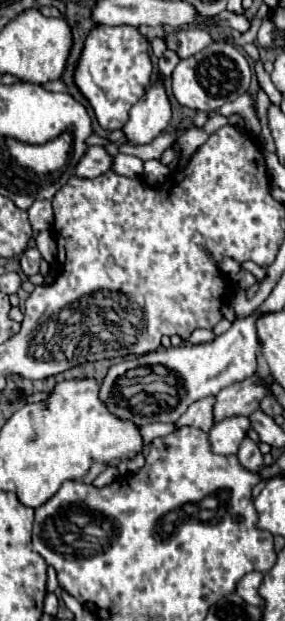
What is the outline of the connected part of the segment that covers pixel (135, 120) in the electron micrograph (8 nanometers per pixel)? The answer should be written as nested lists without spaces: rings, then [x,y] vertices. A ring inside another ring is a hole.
[[[157,83],[131,107],[123,133],[129,145],[147,145],[159,137],[171,119],[171,107],[163,87]]]

